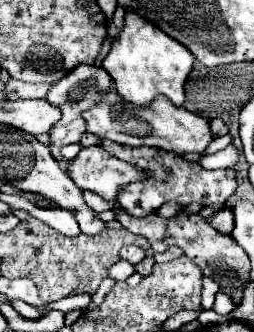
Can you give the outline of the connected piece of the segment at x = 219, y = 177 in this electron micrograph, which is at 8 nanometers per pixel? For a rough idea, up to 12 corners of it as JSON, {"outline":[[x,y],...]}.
{"outline":[[100,141],[112,155],[152,171],[124,187],[134,217],[168,201],[204,207],[236,191],[234,169],[206,171],[174,153]]}

